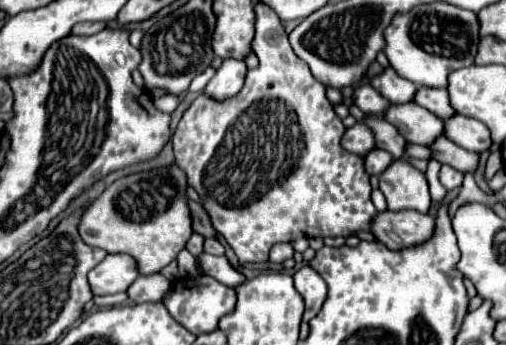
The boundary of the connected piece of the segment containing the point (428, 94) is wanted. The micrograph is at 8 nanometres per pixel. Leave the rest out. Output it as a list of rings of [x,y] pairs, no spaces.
[[[417,88],[415,96],[413,96],[413,102],[419,104],[419,106],[425,106],[429,112],[433,112],[435,116],[439,118],[445,118],[445,116],[453,116],[453,108],[449,108],[449,100],[447,100],[447,92],[445,88]]]

